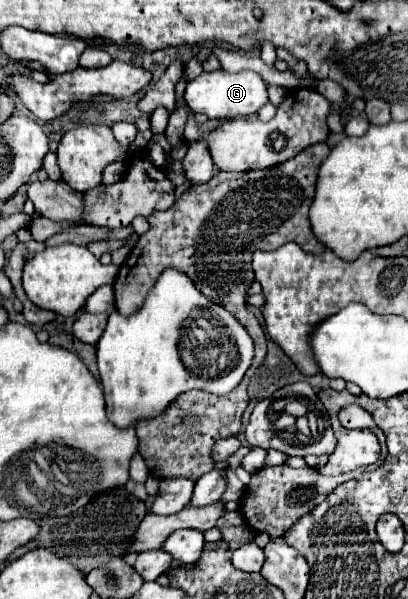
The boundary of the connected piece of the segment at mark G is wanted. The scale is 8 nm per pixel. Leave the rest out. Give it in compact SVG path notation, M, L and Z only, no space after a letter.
M224 69L202 73L186 85L184 101L194 113L206 113L210 119L234 119L234 117L248 117L256 115L260 107L268 103L266 81L256 71L238 71L228 73Z

